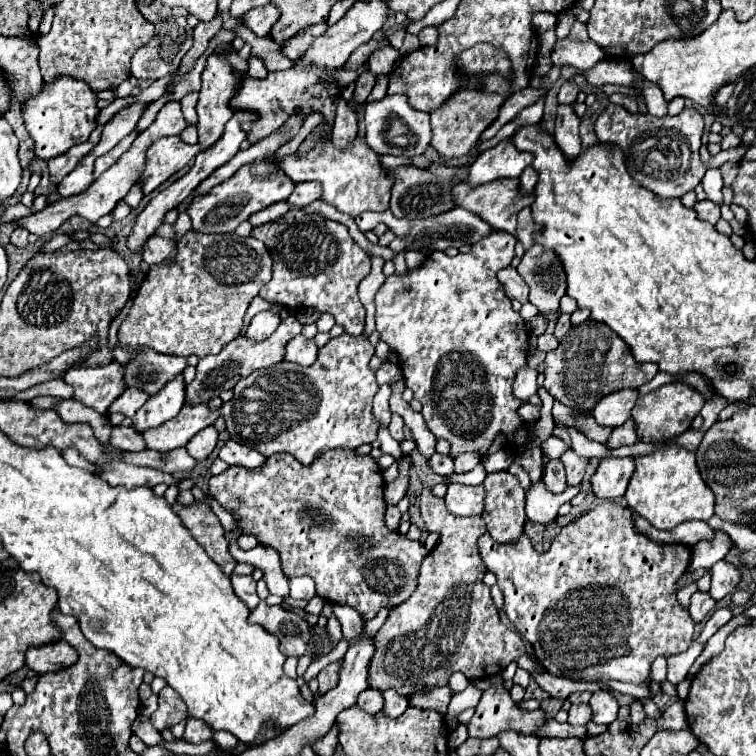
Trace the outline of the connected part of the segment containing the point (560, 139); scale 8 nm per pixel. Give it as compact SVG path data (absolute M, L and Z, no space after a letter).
M557 104L557 116L555 116L555 142L567 154L567 158L575 158L581 150L581 138L579 138L579 116L575 114L571 104Z

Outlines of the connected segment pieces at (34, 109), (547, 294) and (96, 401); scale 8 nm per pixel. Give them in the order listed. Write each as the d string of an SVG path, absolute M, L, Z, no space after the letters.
M57 78L51 84L43 84L39 96L27 100L23 106L23 120L25 126L35 142L35 156L41 160L51 160L65 154L75 144L87 142L89 134L97 128L97 94L79 80L73 78Z
M531 246L521 258L517 270L531 288L529 302L533 302L541 314L557 312L567 284L555 254L551 254L551 250L543 250L543 246Z
M119 362L101 368L71 368L63 380L73 388L73 400L79 400L101 414L105 414L107 406L125 390Z

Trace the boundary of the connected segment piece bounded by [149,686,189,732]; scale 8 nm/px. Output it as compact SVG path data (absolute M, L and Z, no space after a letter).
M171 686L163 688L159 692L159 708L151 714L151 724L161 732L165 728L175 726L181 720L187 720L187 706L185 702L179 698L179 694L175 694L175 690L171 690Z

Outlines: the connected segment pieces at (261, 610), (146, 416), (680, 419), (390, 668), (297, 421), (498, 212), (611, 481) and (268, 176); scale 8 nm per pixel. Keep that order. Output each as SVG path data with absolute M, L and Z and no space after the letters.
M261 600L259 606L249 614L249 622L267 628L267 632L281 642L281 652L285 656L301 658L307 650L311 650L313 660L319 658L323 640L303 616L283 610L283 606L267 606Z
M183 374L173 376L157 394L153 394L141 410L133 416L133 426L137 432L159 426L161 422L167 422L169 418L175 418L183 406L185 396L185 384Z
M665 384L661 388L649 392L647 396L637 400L635 410L633 410L639 440L663 442L663 440L669 440L669 438L683 434L685 430L689 430L693 418L699 414L701 408L703 408L701 394L687 384Z
M429 488L421 492L421 518L429 532L439 532L439 544L421 564L415 592L389 612L387 622L377 632L375 656L369 666L369 686L375 690L393 688L401 696L411 696L421 686L445 686L453 672L463 672L467 678L491 678L501 674L509 662L525 654L525 642L517 632L507 630L501 622L497 606L491 598L489 586L483 584L487 568L477 552L477 536L483 534L485 522L481 516L455 516L445 508L443 498L431 494Z
M341 334L339 338L331 338L323 348L319 348L319 354L317 354L317 360L311 364L311 366L295 366L293 362L277 362L269 368L263 368L263 370L255 370L251 376L239 380L235 384L235 396L231 402L225 402L221 406L219 412L215 412L215 416L223 414L225 416L225 422L227 422L227 430L231 434L231 438L235 438L235 442L243 442L245 446L251 446L253 450L259 450L263 452L265 456L271 456L275 452L289 452L291 456L295 456L301 464L309 464L313 462L319 454L327 452L327 450L335 450L335 448L345 448L345 450L353 450L361 444L371 444L375 438L377 438L377 430L379 430L379 424L373 420L371 416L371 400L377 392L377 382L375 382L375 372L369 370L369 360L373 358L375 354L375 348L369 344L367 338L363 336L349 336L349 334Z
M495 180L487 186L467 186L461 182L453 188L453 204L516 237L517 214L531 204L531 196L521 196L517 188L519 180Z
M603 458L591 484L599 498L623 496L635 472L635 458Z
M259 160L255 164L241 166L237 174L233 174L227 182L221 182L215 188L211 188L207 194L193 198L187 204L185 212L189 214L195 232L203 232L203 234L233 232L253 212L259 212L279 200L287 200L293 186L295 184L291 182L291 178L287 178L287 174L283 174L281 168L271 166L267 160Z

